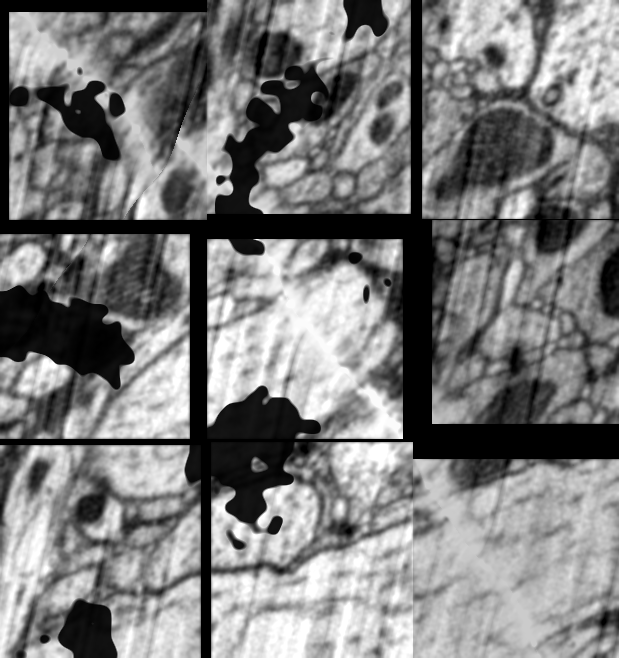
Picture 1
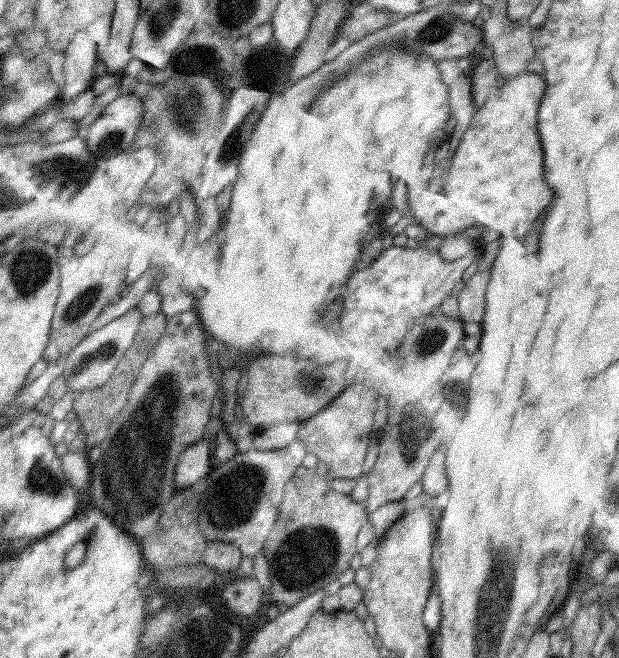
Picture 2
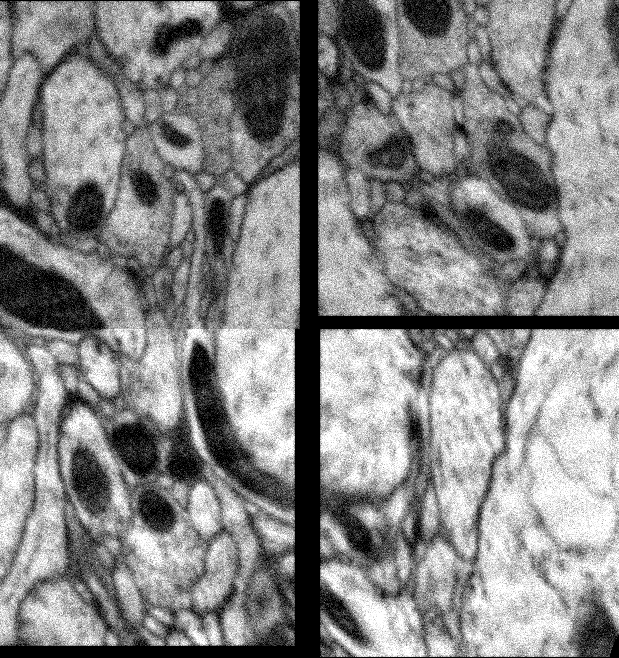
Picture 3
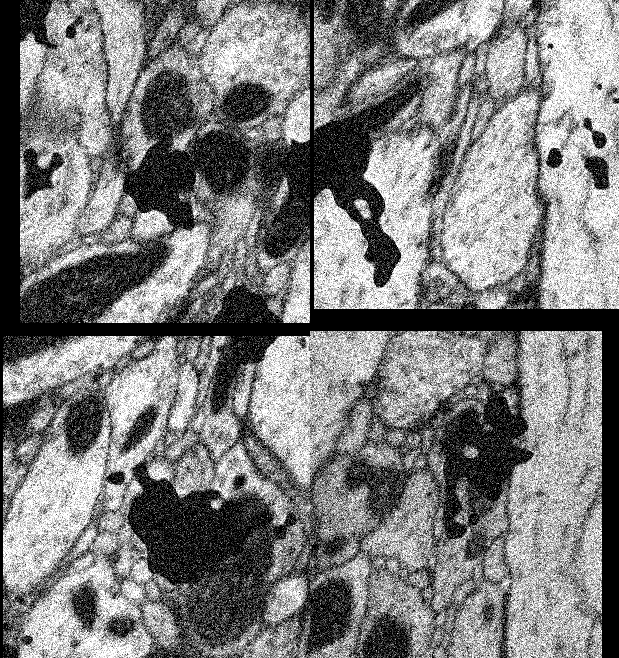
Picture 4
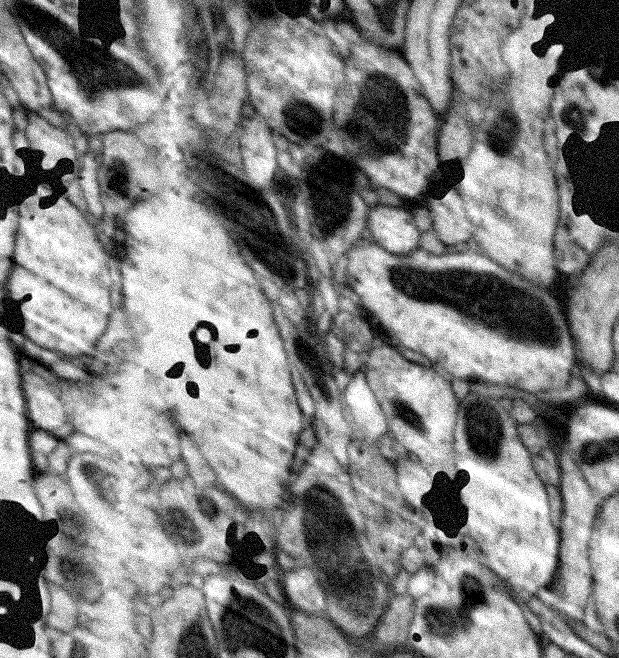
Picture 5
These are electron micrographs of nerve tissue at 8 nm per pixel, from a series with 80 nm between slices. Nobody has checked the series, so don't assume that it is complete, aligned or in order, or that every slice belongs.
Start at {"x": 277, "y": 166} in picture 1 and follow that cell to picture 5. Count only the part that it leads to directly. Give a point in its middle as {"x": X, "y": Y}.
{"x": 366, "y": 417}

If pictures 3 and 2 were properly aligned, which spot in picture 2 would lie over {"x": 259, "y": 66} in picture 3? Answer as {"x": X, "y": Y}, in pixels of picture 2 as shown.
{"x": 134, "y": 456}

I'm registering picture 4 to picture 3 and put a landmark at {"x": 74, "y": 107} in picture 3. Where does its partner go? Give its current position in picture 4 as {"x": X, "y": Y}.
{"x": 32, "y": 527}

